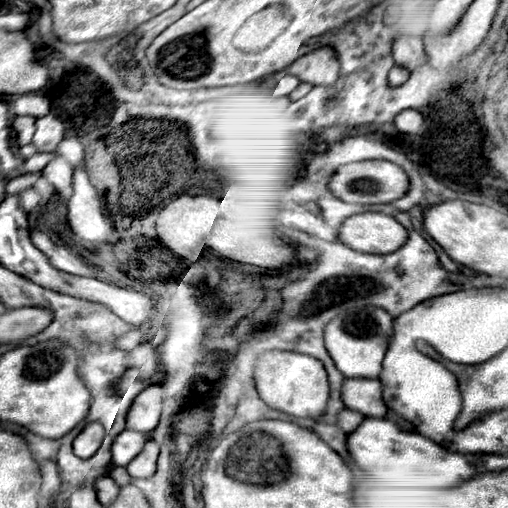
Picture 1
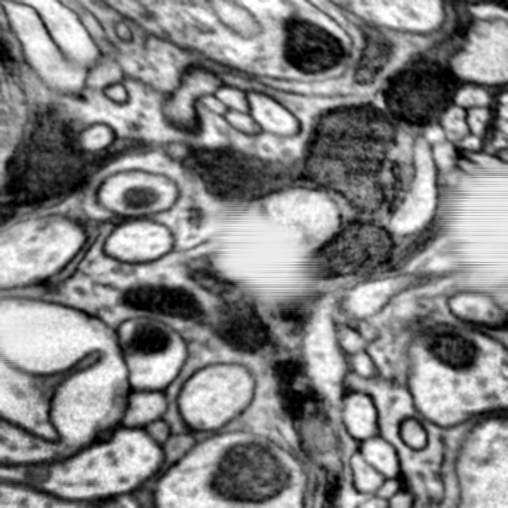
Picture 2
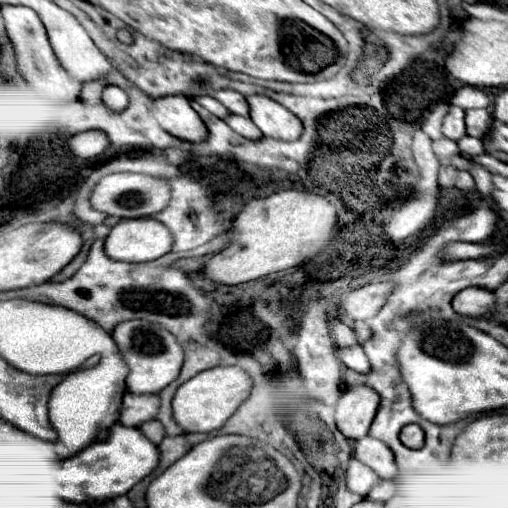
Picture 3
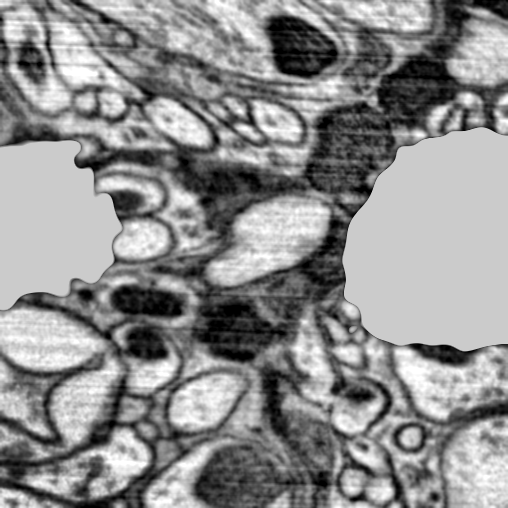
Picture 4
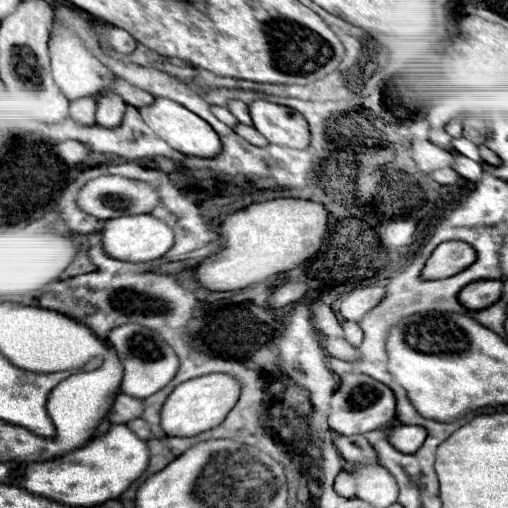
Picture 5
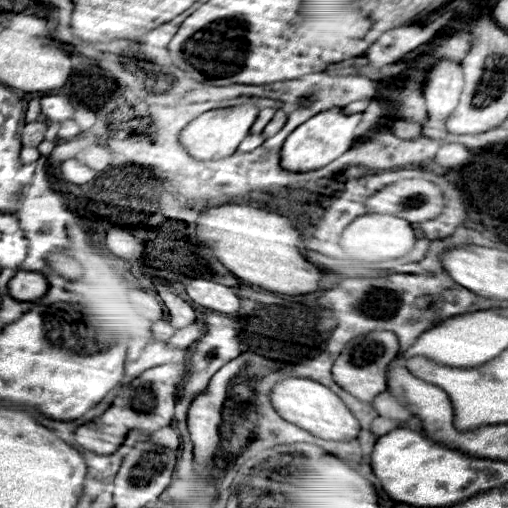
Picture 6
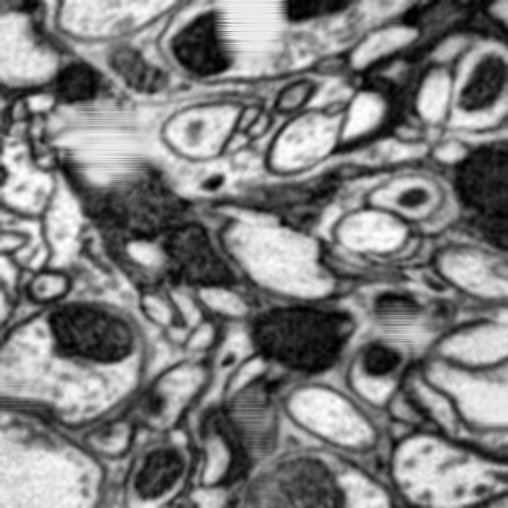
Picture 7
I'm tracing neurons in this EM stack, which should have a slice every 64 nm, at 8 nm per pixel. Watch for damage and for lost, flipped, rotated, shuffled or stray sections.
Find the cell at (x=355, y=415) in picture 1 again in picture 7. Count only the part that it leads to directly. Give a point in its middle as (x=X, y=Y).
(x=398, y=430)

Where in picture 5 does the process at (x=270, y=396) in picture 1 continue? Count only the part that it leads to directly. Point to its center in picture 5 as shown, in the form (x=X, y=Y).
(x=199, y=405)

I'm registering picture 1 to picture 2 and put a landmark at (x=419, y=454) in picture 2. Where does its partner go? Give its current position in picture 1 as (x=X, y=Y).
(x=83, y=464)

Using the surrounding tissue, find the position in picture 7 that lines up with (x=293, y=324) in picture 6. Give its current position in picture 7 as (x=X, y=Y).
(x=306, y=329)

